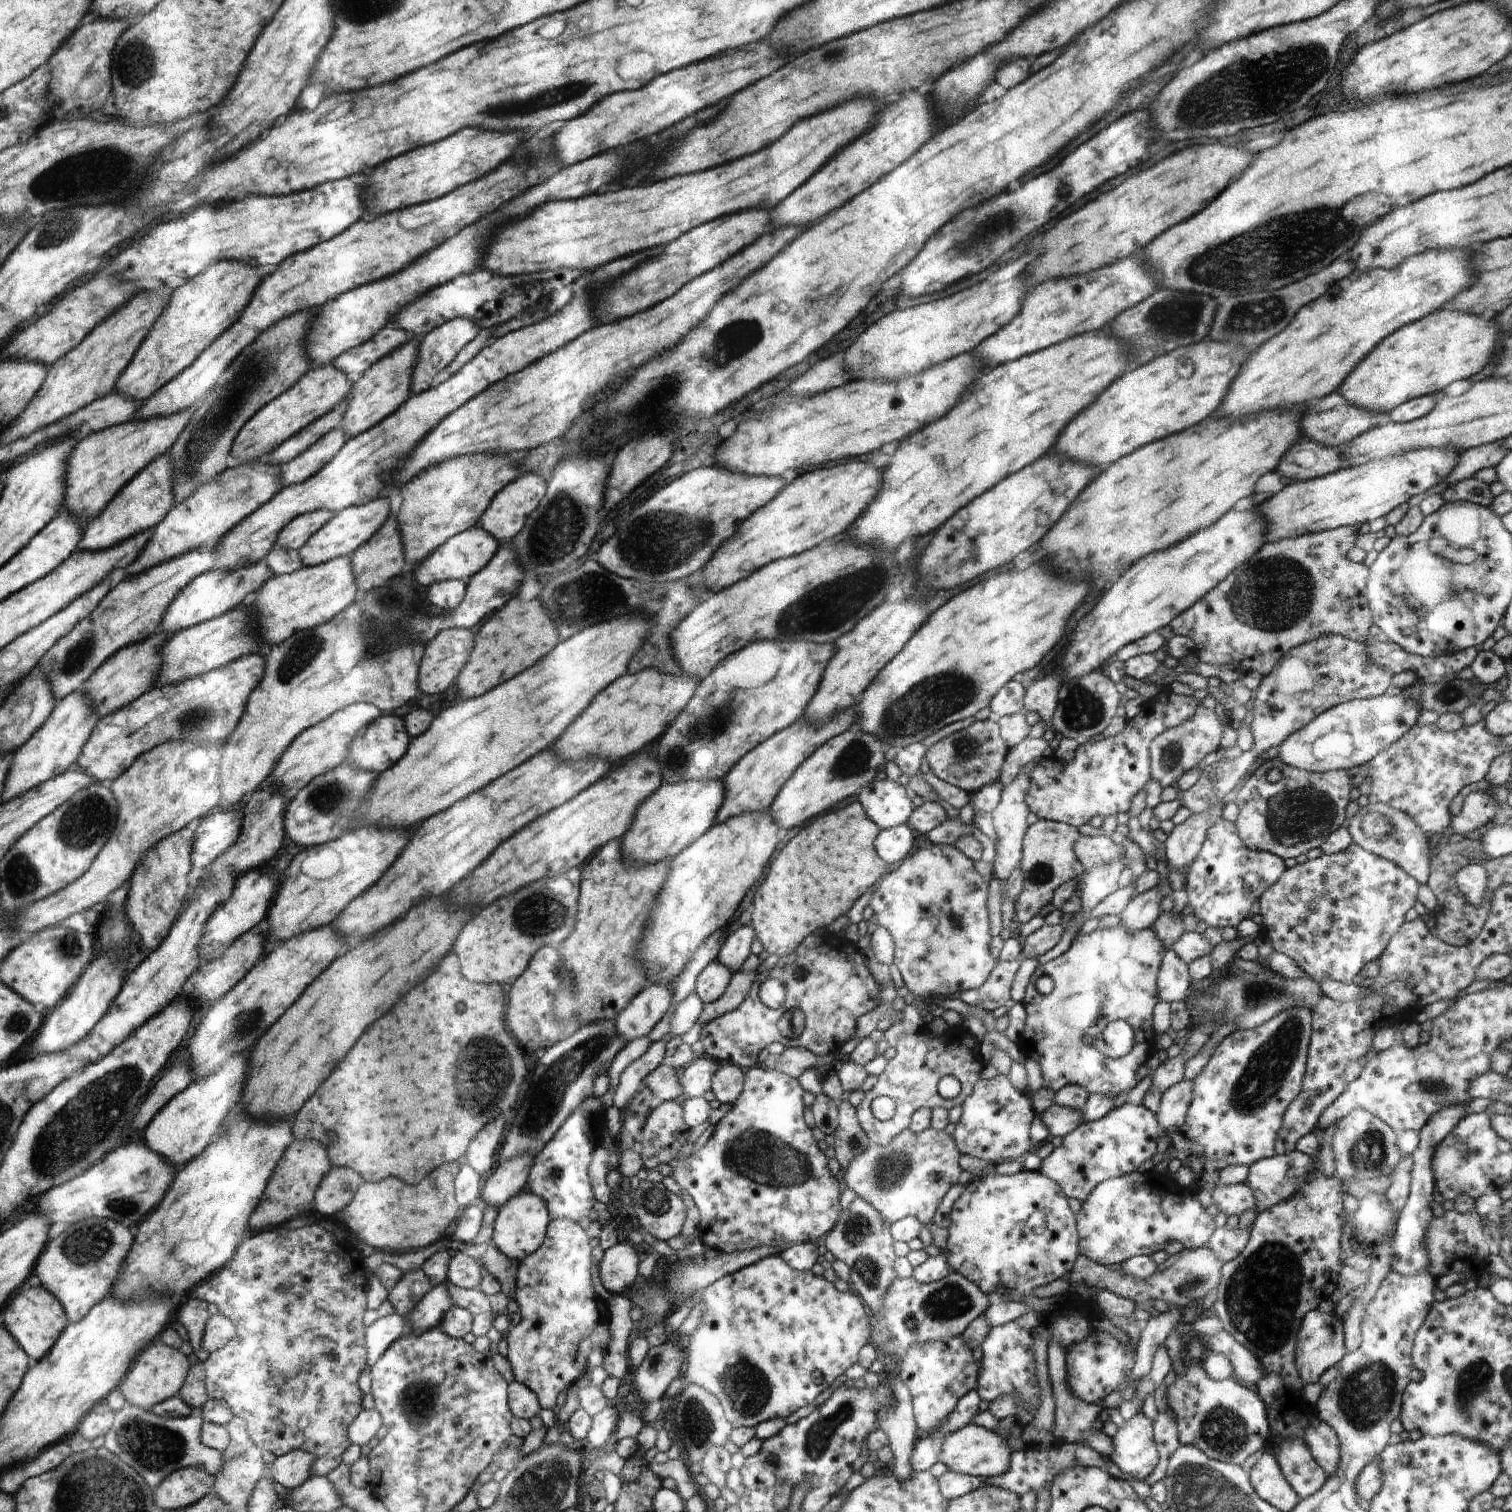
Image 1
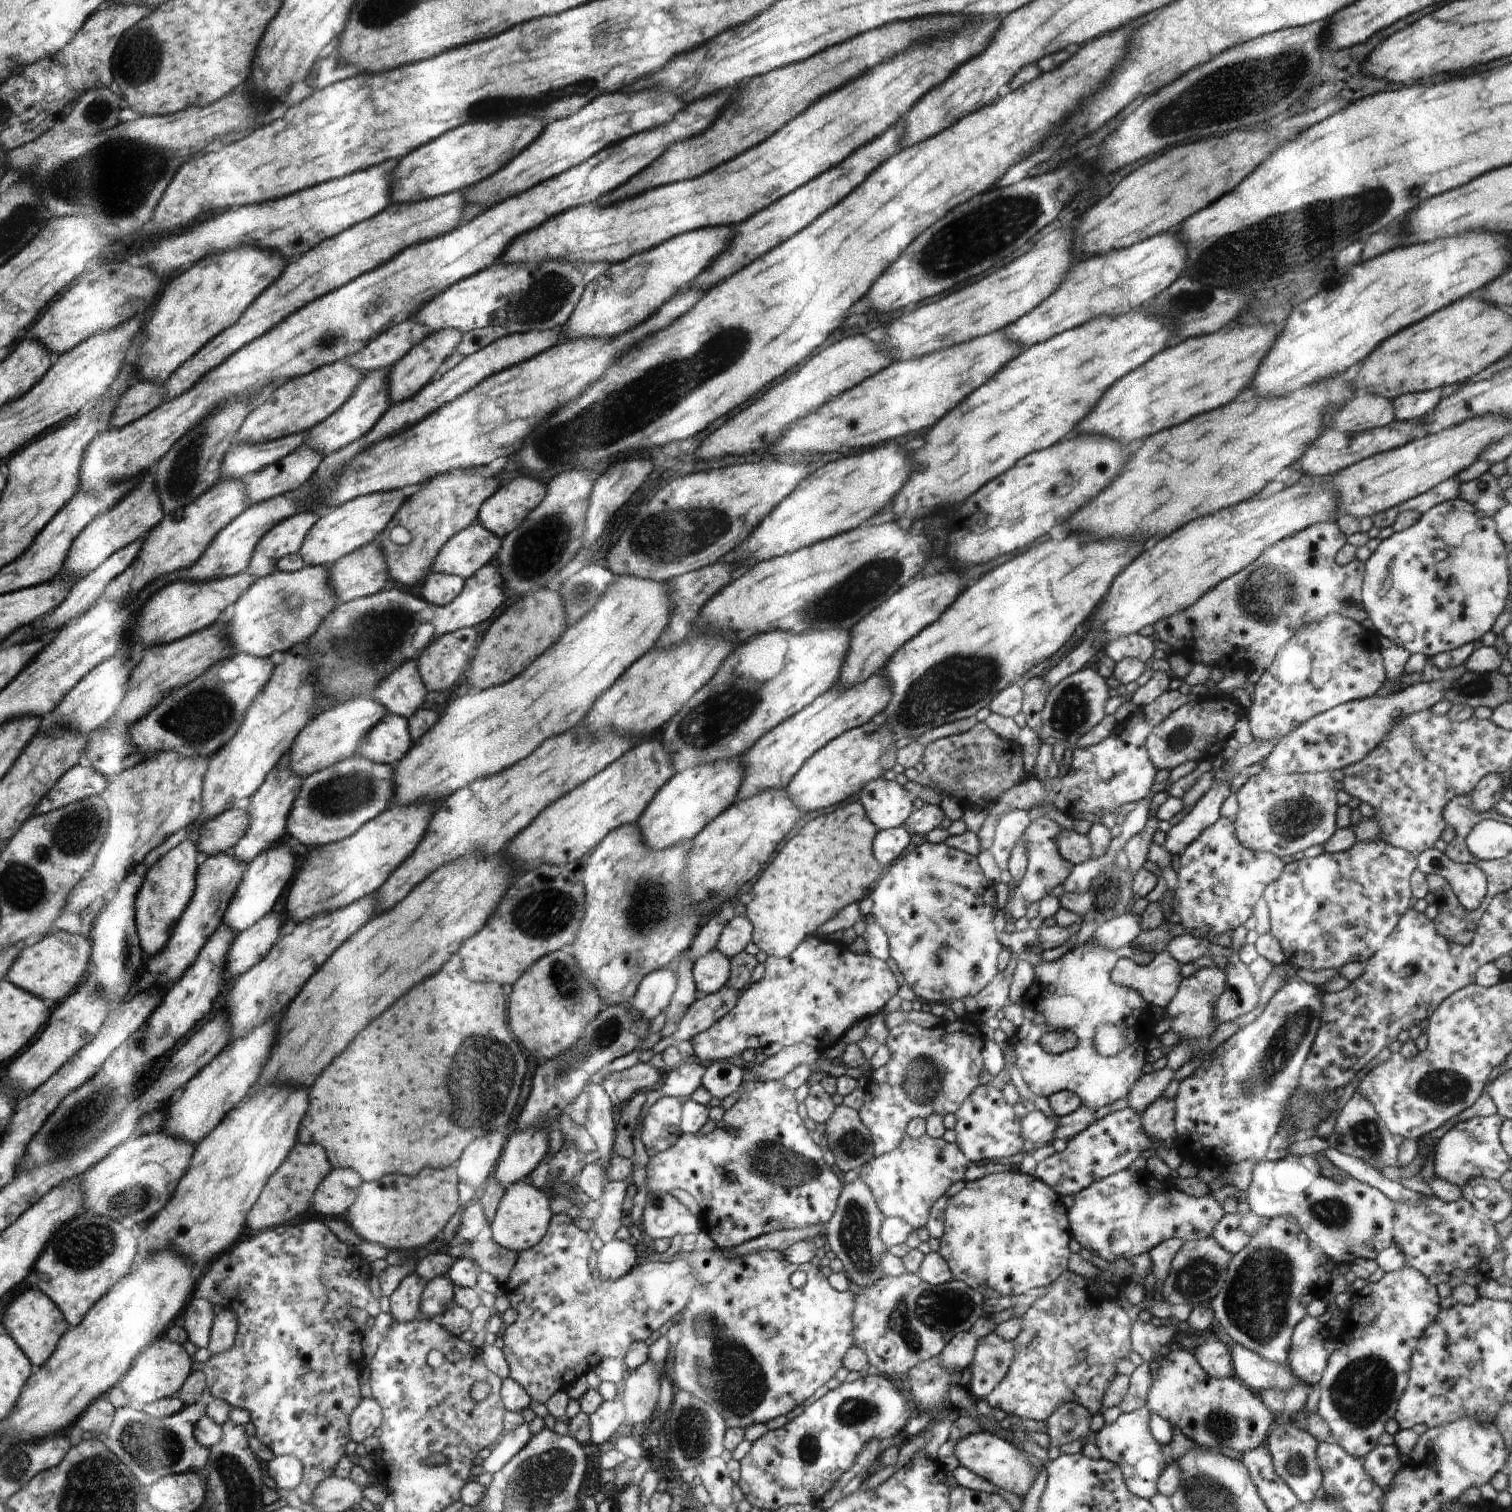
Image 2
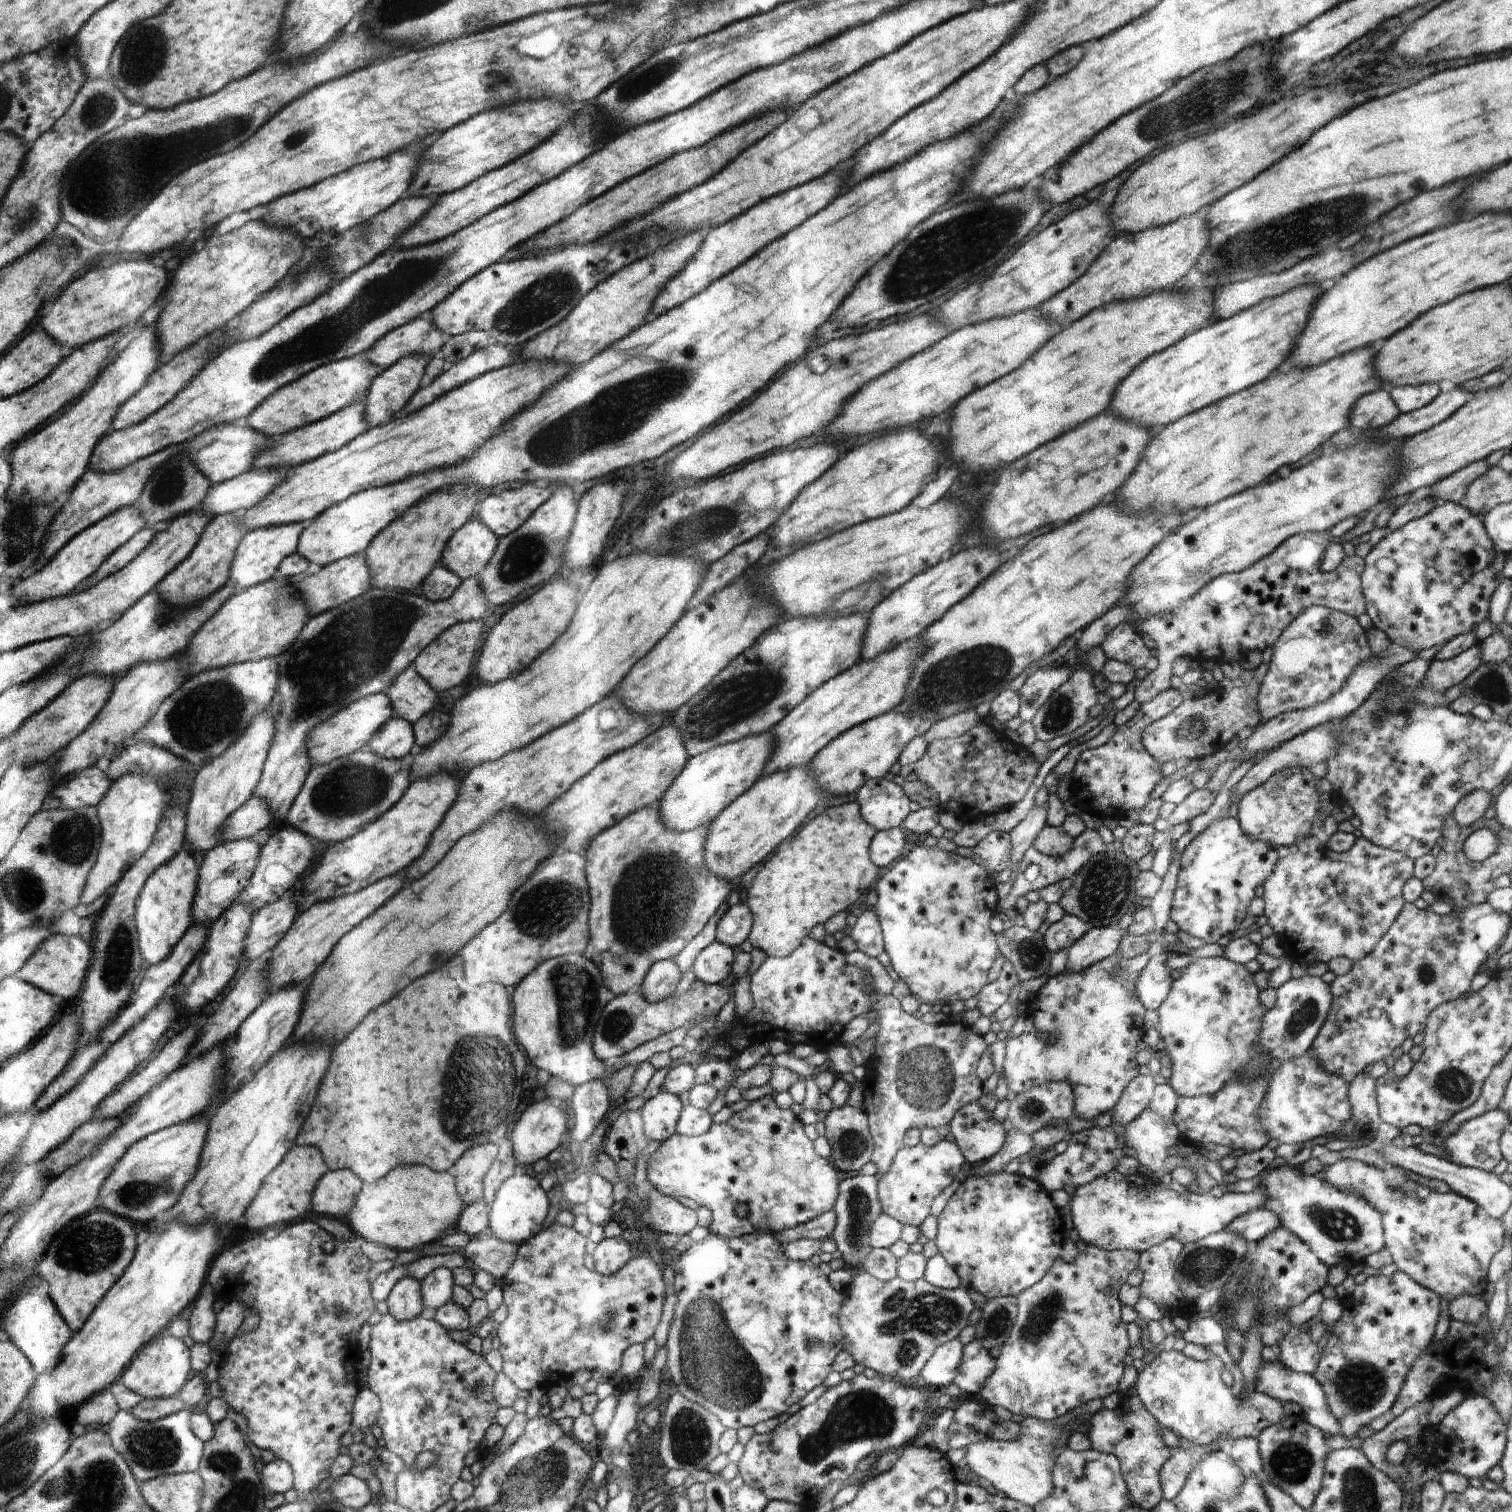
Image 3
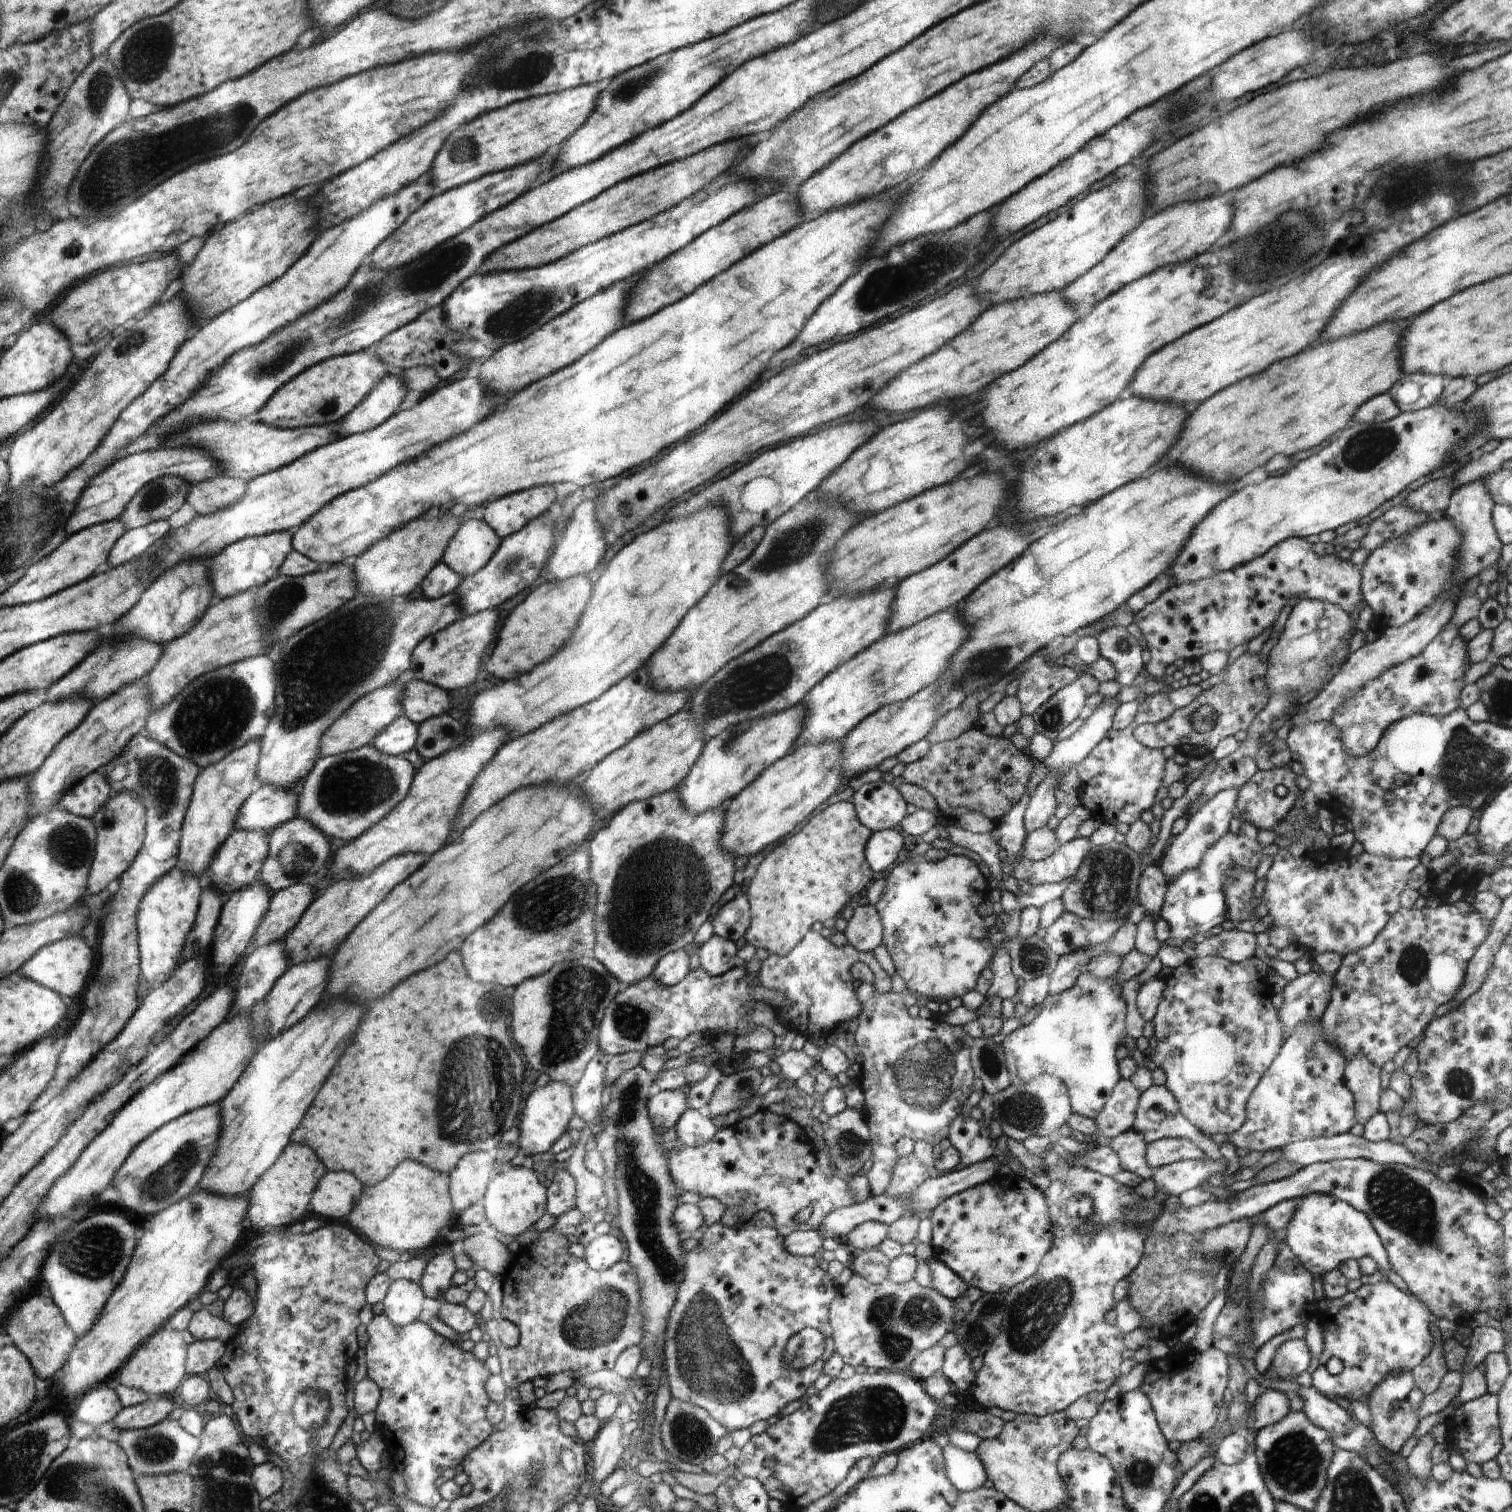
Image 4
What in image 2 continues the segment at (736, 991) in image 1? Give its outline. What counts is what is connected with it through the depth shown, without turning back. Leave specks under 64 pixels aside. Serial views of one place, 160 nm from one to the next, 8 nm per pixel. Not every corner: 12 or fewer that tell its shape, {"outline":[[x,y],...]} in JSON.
{"outline":[[723,987],[697,999],[666,1039],[691,1041],[736,1006],[739,992]]}

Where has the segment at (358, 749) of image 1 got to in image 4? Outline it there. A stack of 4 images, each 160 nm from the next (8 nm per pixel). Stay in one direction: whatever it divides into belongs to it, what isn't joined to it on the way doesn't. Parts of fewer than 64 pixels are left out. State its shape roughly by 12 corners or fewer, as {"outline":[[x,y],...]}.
{"outline":[[403,714],[373,740],[400,757],[416,747],[417,725]]}

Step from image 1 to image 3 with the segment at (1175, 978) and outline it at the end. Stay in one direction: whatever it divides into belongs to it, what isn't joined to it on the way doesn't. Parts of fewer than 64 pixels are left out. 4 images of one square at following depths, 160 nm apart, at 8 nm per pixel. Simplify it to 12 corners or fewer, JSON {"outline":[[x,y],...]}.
{"outline":[[1168,953],[1153,956],[1135,982],[1138,1000],[1156,1010],[1171,991]]}

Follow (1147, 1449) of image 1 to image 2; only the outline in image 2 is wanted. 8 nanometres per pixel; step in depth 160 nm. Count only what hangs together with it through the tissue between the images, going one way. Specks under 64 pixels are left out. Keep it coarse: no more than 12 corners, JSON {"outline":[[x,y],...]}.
{"outline":[[1144,1406],[1096,1433],[1126,1488],[1150,1500],[1166,1467]]}

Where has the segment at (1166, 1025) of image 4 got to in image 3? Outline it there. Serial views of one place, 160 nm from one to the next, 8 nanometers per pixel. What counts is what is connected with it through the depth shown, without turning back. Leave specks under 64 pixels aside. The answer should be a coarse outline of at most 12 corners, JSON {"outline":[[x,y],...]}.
{"outline":[[1194,959],[1159,1006],[1180,1097],[1269,1063],[1243,964]]}

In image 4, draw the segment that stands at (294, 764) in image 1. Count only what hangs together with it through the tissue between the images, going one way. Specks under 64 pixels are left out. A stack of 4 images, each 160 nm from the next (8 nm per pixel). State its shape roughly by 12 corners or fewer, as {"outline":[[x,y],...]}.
{"outline":[[411,677],[369,692],[330,726],[321,757],[372,745],[403,715]]}

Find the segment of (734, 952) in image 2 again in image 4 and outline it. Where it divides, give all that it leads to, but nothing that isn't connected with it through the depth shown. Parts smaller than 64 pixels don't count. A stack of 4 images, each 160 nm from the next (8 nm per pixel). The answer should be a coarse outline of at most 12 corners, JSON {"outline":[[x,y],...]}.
{"outline":[[740,892],[711,923],[715,934],[734,942],[751,925],[750,904]]}

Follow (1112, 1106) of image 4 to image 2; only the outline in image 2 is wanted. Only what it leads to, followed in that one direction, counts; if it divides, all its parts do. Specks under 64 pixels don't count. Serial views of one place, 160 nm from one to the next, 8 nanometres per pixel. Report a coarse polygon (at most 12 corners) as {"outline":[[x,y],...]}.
{"outline":[[1165,1067],[1140,1076],[1128,1092],[1141,1113],[1162,1097],[1174,1073]]}

